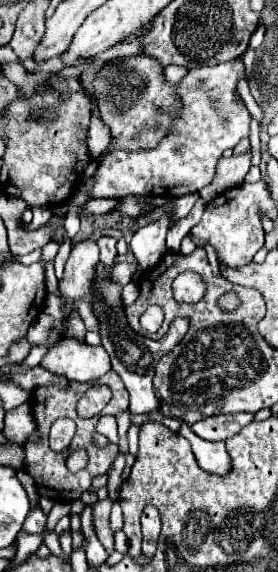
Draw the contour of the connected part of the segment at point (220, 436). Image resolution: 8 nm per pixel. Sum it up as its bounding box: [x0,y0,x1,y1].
[192,412,254,441]

